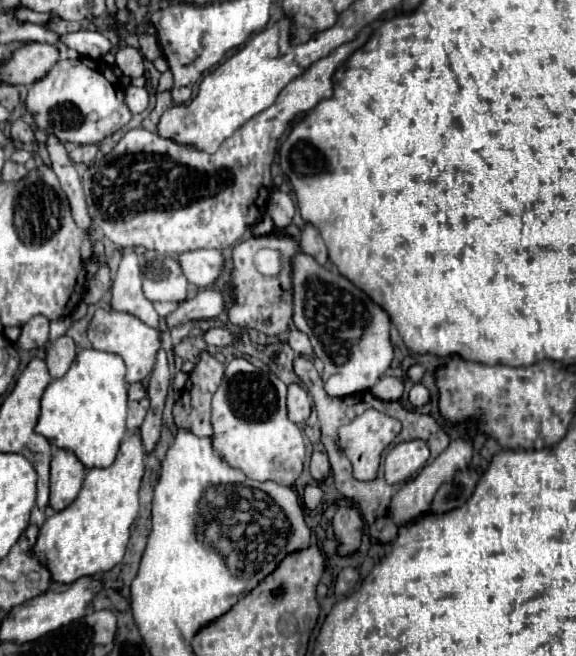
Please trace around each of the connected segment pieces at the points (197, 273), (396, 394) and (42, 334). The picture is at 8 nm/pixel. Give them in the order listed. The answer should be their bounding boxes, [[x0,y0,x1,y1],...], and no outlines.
[[179,250,225,288],[371,376,405,400],[17,316,49,350]]

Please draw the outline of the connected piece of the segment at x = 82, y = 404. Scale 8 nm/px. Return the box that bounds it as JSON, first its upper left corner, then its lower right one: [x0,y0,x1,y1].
[37,348,127,468]

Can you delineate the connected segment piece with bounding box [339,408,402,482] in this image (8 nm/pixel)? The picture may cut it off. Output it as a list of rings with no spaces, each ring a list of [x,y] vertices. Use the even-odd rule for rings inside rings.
[[[373,408],[365,410],[353,422],[339,428],[339,444],[341,444],[341,450],[345,452],[345,456],[349,458],[351,466],[353,466],[353,478],[355,480],[363,482],[363,480],[375,480],[377,478],[381,454],[397,438],[401,428],[402,425],[399,420],[395,420],[383,412],[377,412]]]

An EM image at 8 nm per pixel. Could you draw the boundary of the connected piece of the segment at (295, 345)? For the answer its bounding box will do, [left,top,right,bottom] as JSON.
[287,328,313,356]

